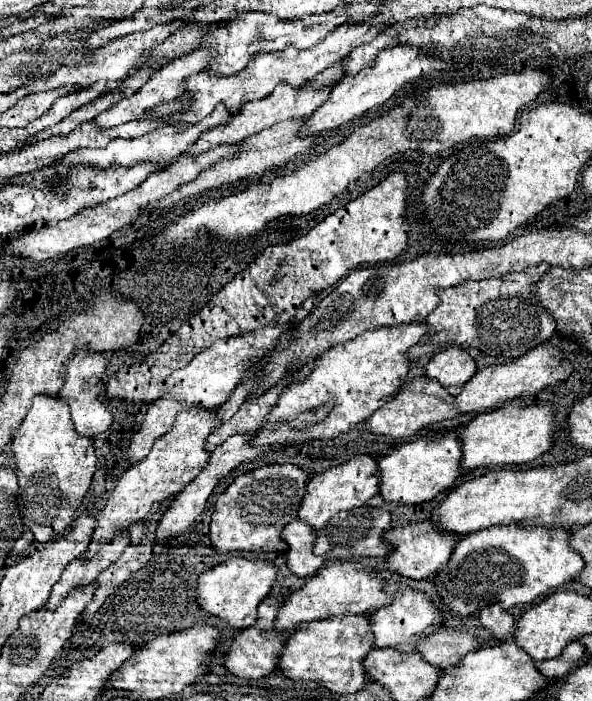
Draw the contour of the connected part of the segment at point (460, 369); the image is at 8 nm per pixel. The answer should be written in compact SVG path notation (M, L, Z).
M448 347L436 353L426 365L426 379L440 381L442 385L464 385L476 373L476 363L462 347Z

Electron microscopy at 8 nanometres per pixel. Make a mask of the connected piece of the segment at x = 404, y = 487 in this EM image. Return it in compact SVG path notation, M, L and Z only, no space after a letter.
M435 433L432 436L424 436L404 443L392 453L378 459L378 479L380 479L380 495L388 503L404 503L404 505L416 505L434 499L438 493L452 487L452 483L462 475L460 467L462 451L460 451L460 439L456 433Z

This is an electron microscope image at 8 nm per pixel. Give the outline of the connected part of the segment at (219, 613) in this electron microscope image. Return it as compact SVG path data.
M232 557L224 563L204 571L198 577L196 601L206 613L228 621L234 629L246 629L256 623L256 619L258 619L256 607L270 593L274 579L276 579L276 567L272 563Z

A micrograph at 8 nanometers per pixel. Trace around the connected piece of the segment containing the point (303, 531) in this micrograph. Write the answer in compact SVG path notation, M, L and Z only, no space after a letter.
M298 519L282 529L282 539L288 545L286 565L296 577L310 577L324 565L324 559L312 553L314 537L316 531Z

